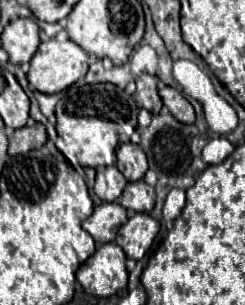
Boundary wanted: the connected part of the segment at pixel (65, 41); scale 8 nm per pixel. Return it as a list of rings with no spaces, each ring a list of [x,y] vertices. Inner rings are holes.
[[[37,19],[37,23],[40,27],[41,45],[39,45],[37,53],[31,59],[31,69],[27,73],[27,79],[29,79],[29,85],[33,89],[41,91],[41,93],[59,93],[59,91],[71,87],[81,77],[85,77],[89,55],[77,43],[71,41],[65,28],[59,24],[59,21],[47,23],[47,21],[39,21]]]

